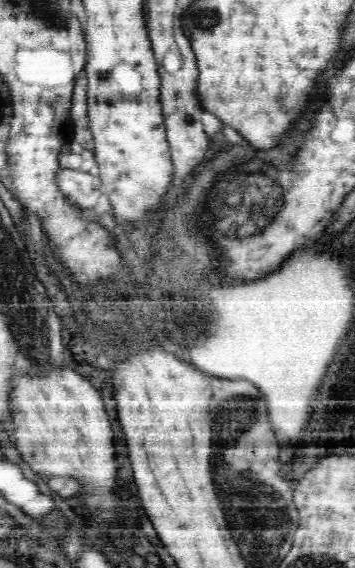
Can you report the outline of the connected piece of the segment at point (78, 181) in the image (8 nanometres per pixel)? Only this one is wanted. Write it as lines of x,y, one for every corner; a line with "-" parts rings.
65,168
59,170
56,180
73,205
92,208
101,196
100,177
91,176
89,172

